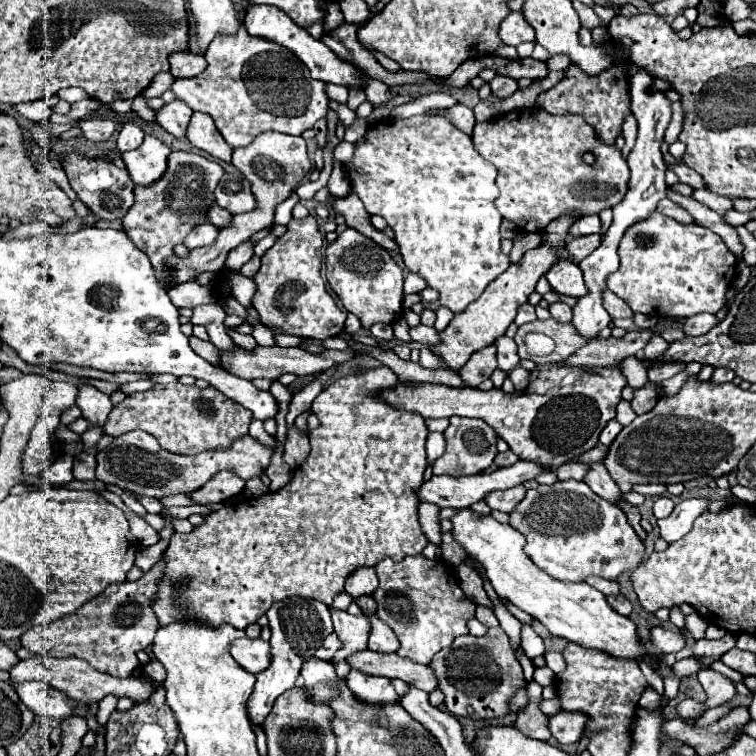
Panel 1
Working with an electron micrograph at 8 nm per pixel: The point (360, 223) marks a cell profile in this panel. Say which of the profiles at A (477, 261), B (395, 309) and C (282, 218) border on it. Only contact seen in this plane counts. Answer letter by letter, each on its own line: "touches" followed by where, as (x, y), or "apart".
A: touches (361, 202)
B: touches (369, 238)
C: apart

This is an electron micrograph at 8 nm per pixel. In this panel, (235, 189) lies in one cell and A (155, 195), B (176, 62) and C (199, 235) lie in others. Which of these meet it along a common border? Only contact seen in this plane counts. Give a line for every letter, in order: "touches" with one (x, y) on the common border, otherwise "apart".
A: touches (216, 188)
B: apart
C: apart

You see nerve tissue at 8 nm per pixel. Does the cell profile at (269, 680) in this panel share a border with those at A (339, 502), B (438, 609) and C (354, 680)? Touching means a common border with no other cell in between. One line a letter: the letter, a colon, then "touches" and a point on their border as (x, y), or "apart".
A: touches (298, 596)
B: apart
C: apart

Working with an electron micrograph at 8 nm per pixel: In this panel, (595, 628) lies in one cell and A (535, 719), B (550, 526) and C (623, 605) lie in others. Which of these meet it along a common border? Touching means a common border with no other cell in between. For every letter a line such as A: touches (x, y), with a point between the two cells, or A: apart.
A: apart
B: touches (535, 563)
C: touches (615, 610)

